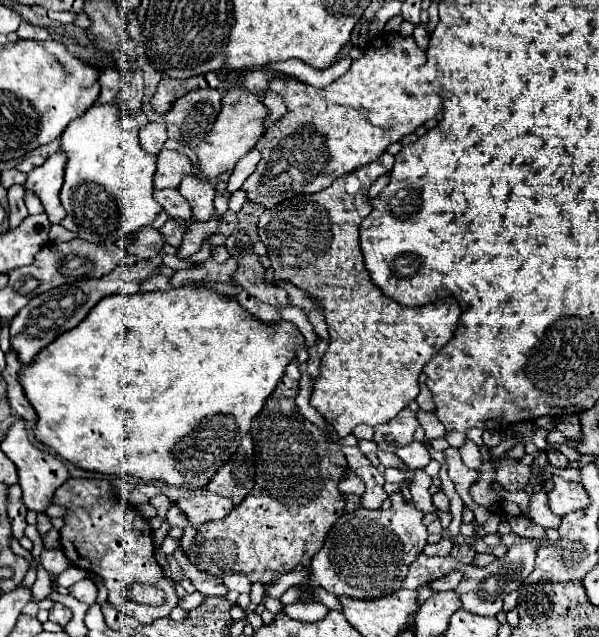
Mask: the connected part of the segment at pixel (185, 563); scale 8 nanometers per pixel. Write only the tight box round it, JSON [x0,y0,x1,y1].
[173,545,228,596]

